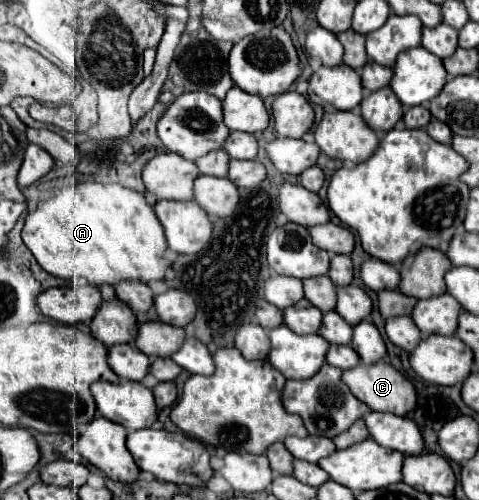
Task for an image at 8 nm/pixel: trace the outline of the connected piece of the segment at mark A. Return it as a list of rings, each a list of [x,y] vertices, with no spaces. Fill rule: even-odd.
[[[85,181],[77,185],[63,185],[53,193],[51,199],[41,201],[35,211],[29,211],[21,237],[37,263],[51,275],[63,279],[85,277],[91,285],[115,285],[121,279],[137,279],[149,283],[151,279],[163,279],[169,261],[165,261],[163,251],[167,249],[163,227],[155,217],[153,207],[147,205],[143,193],[117,183],[97,183]]]

